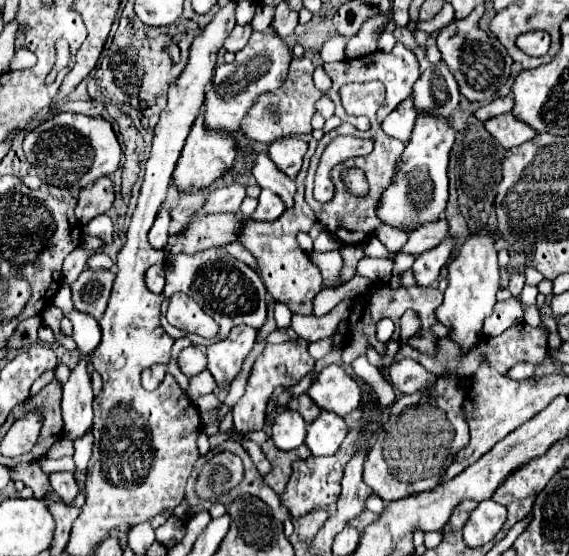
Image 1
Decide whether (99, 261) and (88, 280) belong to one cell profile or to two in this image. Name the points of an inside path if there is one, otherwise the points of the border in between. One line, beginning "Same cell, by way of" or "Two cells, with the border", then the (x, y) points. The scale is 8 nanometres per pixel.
Two cells, with the border (87, 268), (89, 268), (90, 270), (94, 270), (95, 272), (99, 272), (100, 270), (114, 269)

